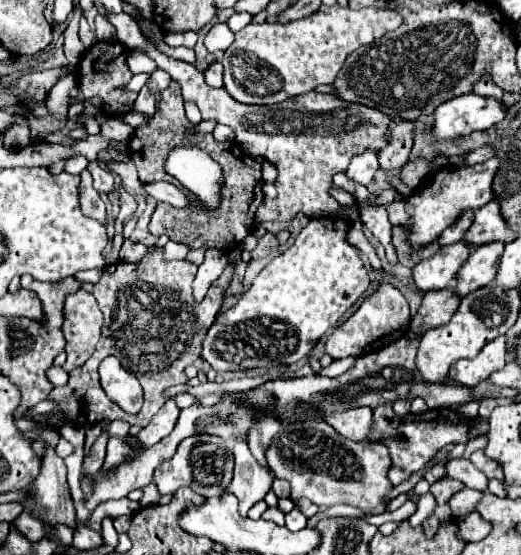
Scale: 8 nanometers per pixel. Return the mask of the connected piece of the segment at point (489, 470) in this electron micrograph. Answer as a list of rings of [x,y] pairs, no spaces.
[[[476,450],[474,454],[471,454],[470,461],[480,472],[484,472],[488,478],[498,478],[498,480],[504,480],[504,472],[502,472],[502,464],[488,458],[484,454],[484,450]]]

